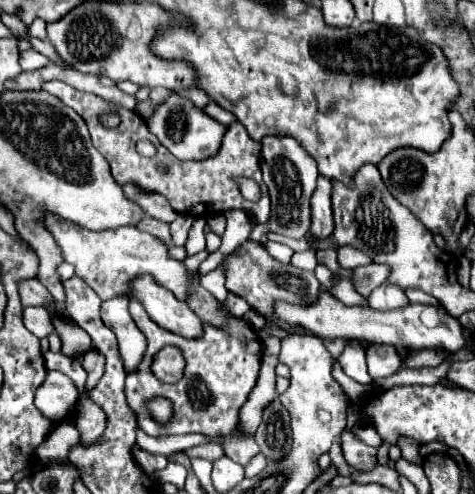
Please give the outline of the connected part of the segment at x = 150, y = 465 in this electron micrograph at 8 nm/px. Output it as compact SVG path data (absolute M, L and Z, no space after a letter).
M135 447L135 449L133 449L133 457L135 457L137 463L139 463L139 455L143 455L143 457L141 457L141 469L143 469L145 473L153 473L153 471L157 471L157 469L163 469L163 467L169 463L167 457L157 457L157 455L151 455L151 453Z

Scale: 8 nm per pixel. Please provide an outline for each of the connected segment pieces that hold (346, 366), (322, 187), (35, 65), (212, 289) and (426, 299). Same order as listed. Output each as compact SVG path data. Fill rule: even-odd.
M347 341L343 353L337 357L337 363L341 365L343 373L357 383L373 383L373 379L367 375L367 363L365 363L365 349L359 341Z
M319 177L317 189L311 199L311 235L315 239L327 239L333 233L331 217L331 181Z
M29 49L29 51L23 51L21 57L19 57L19 65L23 71L35 71L35 69L41 69L49 63L49 59L45 55L41 55L39 51L35 49Z
M221 265L217 269L213 269L213 271L209 271L207 275L201 275L201 285L209 293L213 293L221 303L229 295L229 291L225 289L225 269Z
M407 289L405 291L409 303L423 303L423 305L439 305L439 301L435 301L435 297L423 293L421 289Z

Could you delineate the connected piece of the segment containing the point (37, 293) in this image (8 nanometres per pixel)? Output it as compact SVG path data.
M39 279L23 281L19 285L19 295L21 295L23 307L51 307L55 303L51 293L47 293L47 289Z

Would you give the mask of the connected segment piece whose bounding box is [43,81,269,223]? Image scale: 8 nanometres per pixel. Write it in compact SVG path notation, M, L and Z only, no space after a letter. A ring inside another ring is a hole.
M47 81L43 85L43 89L49 91L51 95L57 95L67 107L75 109L85 119L89 133L91 133L91 141L93 141L95 149L111 165L111 175L115 177L117 185L123 187L127 183L133 183L133 185L141 187L143 191L159 193L159 195L167 197L169 205L177 213L203 217L203 215L207 215L207 211L211 215L211 213L223 213L227 209L243 209L253 217L255 223L267 223L267 219L269 219L269 193L267 193L267 187L261 179L261 143L251 141L247 129L239 121L233 121L227 127L227 133L223 137L223 145L221 145L219 153L205 159L205 161L177 161L169 153L169 149L165 149L163 145L157 145L157 155L153 159L147 159L147 157L141 157L137 153L133 139L155 139L155 135L147 129L145 121L137 113L119 107L119 111L115 111L115 113L121 117L121 123L115 129L107 129L99 121L99 117L113 111L113 107L109 103L105 103L101 97L97 97L93 93L77 91L63 81ZM157 163L165 163L169 167L169 173L159 173ZM239 177L255 179L259 183L259 187L261 187L259 201L247 201L241 195L239 183L237 183Z

